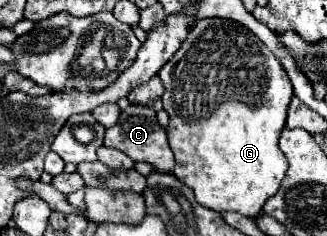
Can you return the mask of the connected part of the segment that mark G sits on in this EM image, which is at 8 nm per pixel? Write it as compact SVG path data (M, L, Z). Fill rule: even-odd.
M201 19L177 53L161 67L159 79L165 87L163 109L169 113L169 145L175 153L173 175L195 191L199 205L217 213L237 211L243 217L257 219L265 201L281 187L289 167L277 141L285 127L293 87L277 57L243 25L229 19Z

